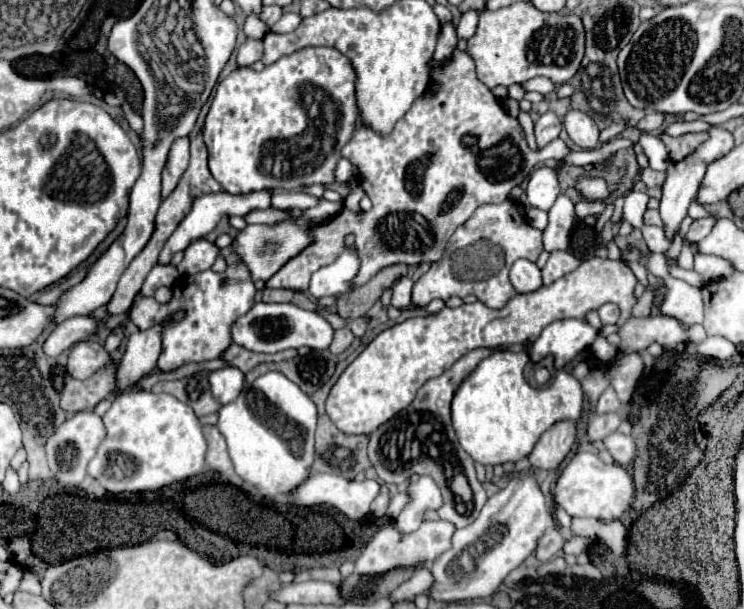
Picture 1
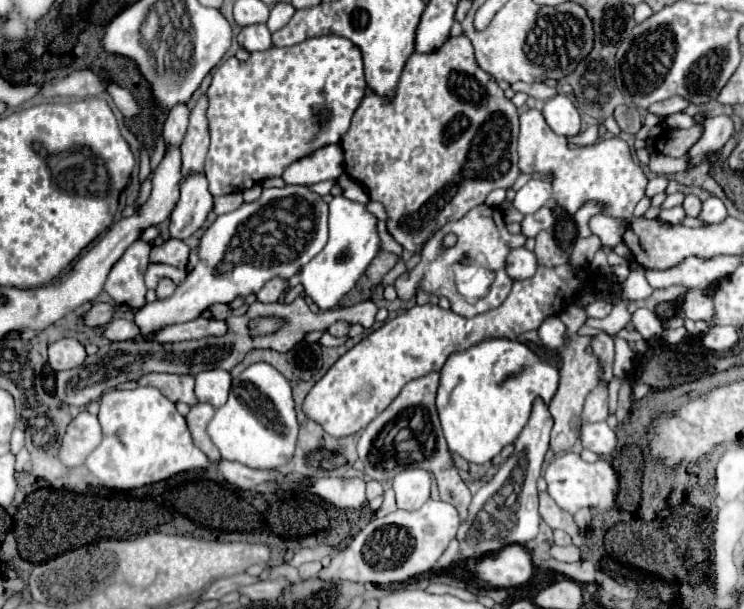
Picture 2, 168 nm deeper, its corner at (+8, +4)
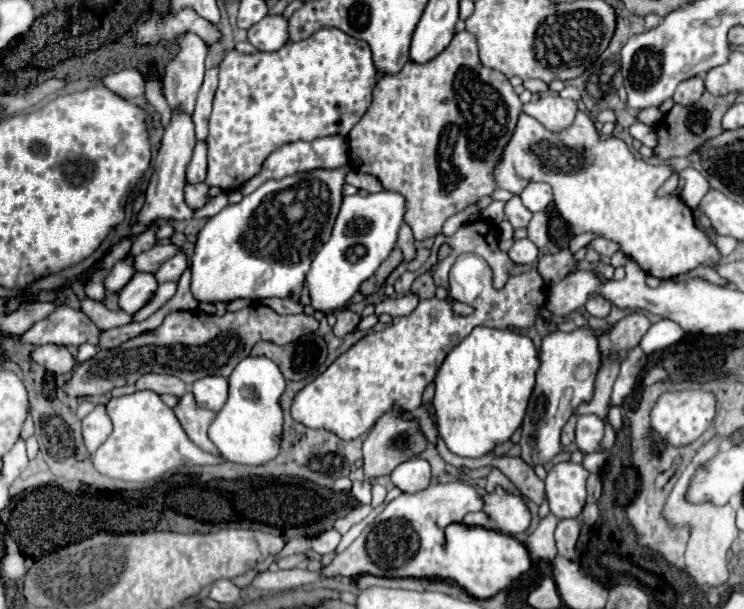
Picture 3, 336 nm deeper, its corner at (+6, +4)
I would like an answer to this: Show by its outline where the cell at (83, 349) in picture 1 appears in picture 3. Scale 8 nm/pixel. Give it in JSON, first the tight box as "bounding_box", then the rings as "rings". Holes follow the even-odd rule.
{"bounding_box":[32,345,74,375],"rings":[[[40,345],[32,351],[32,361],[42,365],[44,369],[62,375],[74,367],[74,357],[68,353],[66,347],[60,345]]]}

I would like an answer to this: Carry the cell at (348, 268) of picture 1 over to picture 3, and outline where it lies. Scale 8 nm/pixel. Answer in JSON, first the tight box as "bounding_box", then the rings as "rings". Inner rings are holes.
{"bounding_box":[306,191,406,313],"rings":[[[394,191],[344,197],[332,237],[314,257],[306,275],[312,307],[316,311],[328,313],[344,307],[352,299],[360,283],[366,281],[396,247],[398,231],[404,225],[404,213],[406,199]]]}

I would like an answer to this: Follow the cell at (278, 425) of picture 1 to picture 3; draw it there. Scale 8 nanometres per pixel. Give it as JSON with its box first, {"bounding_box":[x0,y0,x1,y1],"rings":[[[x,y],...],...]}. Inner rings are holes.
{"bounding_box":[208,357,286,465],"rings":[[[246,357],[242,359],[236,369],[232,371],[232,375],[228,377],[228,385],[230,385],[230,393],[228,393],[228,401],[226,405],[216,413],[214,423],[208,429],[208,437],[210,441],[218,447],[218,451],[222,453],[224,459],[232,461],[232,463],[244,463],[244,465],[262,465],[268,463],[272,457],[276,457],[278,447],[280,447],[280,433],[282,433],[282,409],[280,409],[280,395],[286,389],[286,379],[280,373],[278,365],[268,359],[268,357]]]}

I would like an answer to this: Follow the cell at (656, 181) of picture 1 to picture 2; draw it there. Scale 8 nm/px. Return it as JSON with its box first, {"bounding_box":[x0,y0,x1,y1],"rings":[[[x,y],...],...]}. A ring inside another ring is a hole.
{"bounding_box":[648,151,688,175],"rings":[[[654,151],[650,155],[650,163],[648,163],[648,167],[650,167],[650,171],[654,175],[674,175],[674,173],[684,171],[686,165],[688,165],[686,155],[678,157],[678,159],[672,159],[672,157],[666,157],[666,155],[658,153],[658,151]]]}

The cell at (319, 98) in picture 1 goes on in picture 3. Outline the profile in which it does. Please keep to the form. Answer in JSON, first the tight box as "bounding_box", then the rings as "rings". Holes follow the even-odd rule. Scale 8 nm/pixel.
{"bounding_box":[206,29,376,191],"rings":[[[320,29],[308,39],[288,43],[274,53],[242,55],[236,49],[230,51],[220,63],[220,83],[214,95],[212,109],[212,137],[208,133],[208,175],[206,185],[220,185],[228,191],[238,191],[244,181],[260,171],[260,165],[284,143],[312,141],[326,135],[342,135],[360,121],[372,101],[372,89],[376,85],[376,67],[366,41],[354,39],[340,29]]]}

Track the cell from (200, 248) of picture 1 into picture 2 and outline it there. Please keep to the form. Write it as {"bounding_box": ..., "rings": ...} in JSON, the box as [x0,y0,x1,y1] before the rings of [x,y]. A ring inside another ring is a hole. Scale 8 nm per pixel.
{"bounding_box":[150,239,190,269],"rings":[[[168,239],[164,243],[156,243],[156,247],[150,251],[150,261],[166,263],[176,269],[186,269],[188,257],[190,257],[190,247],[180,239]]]}

